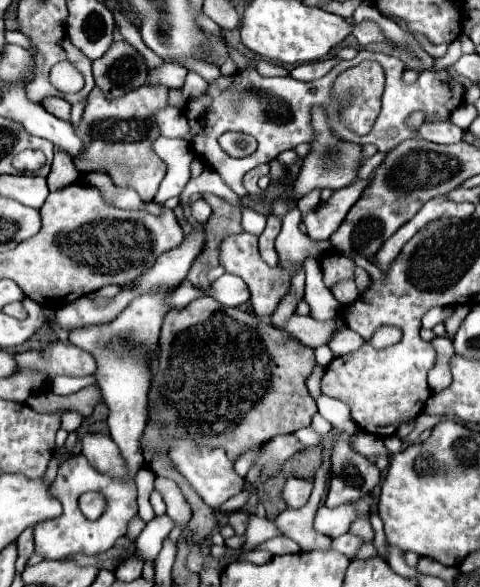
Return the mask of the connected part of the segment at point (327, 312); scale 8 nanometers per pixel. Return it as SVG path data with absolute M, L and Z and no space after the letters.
M307 258L303 262L307 284L305 284L305 300L311 306L311 316L317 320L329 320L339 316L341 304L333 298L331 290L321 280L321 268L315 258Z

